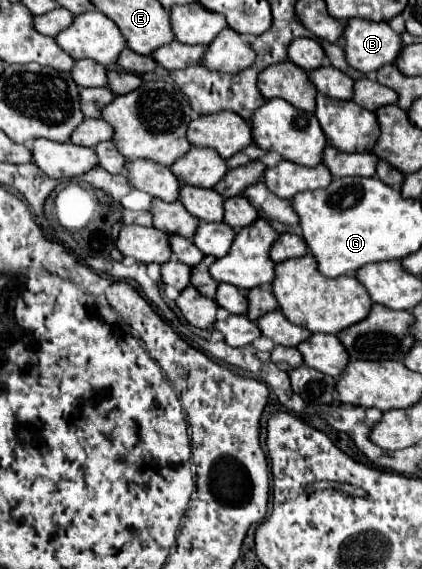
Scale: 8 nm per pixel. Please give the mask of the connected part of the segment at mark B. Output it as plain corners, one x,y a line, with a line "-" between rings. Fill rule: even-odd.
353,19
343,29
343,51
355,71
369,73
395,63
401,53
401,39
387,23

